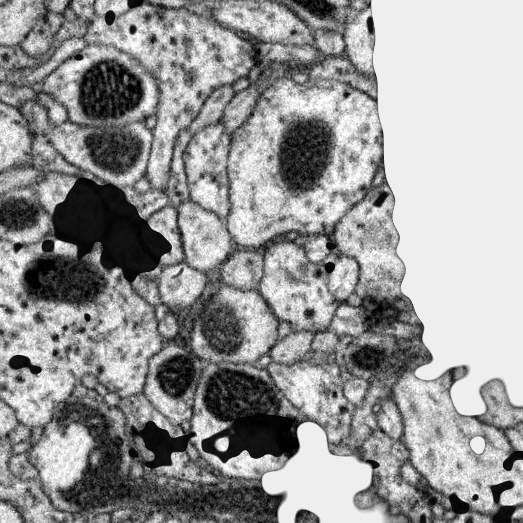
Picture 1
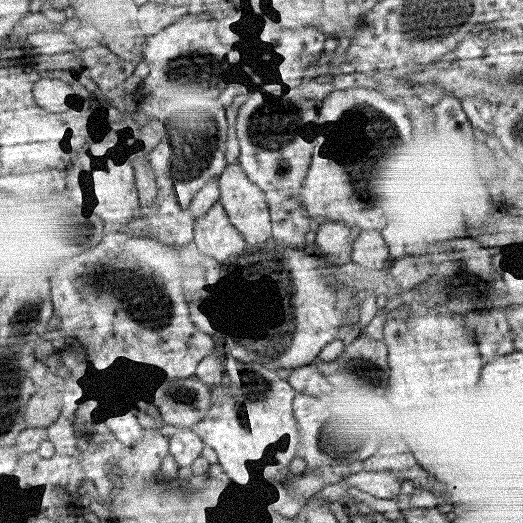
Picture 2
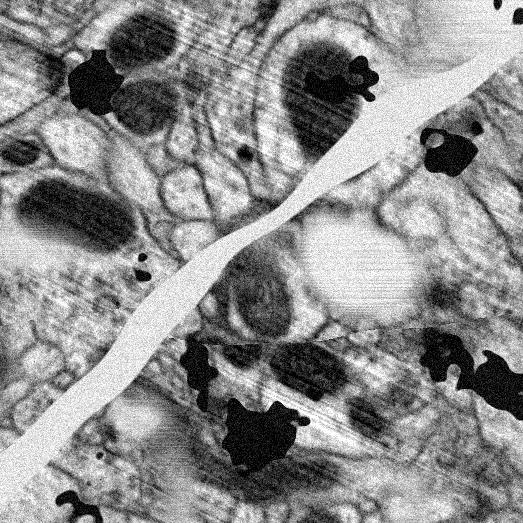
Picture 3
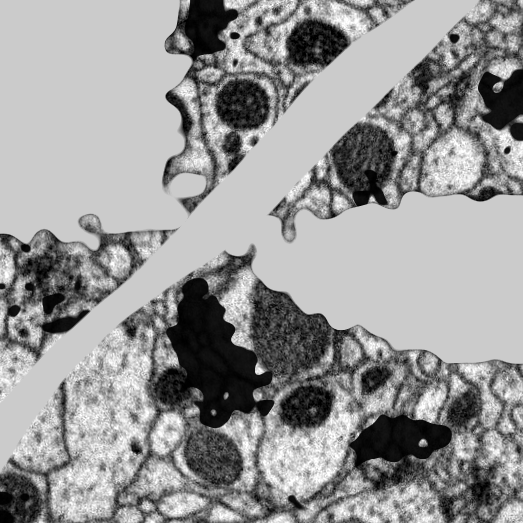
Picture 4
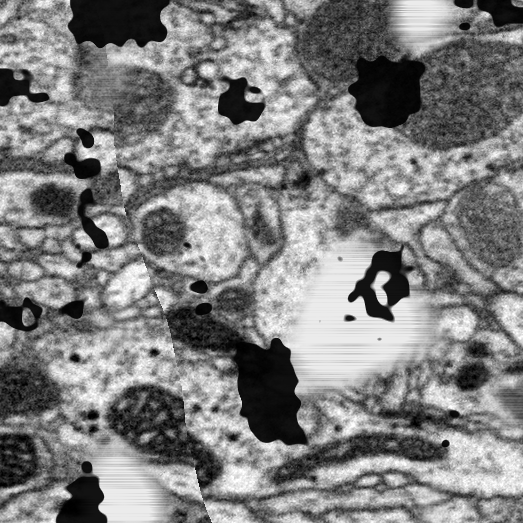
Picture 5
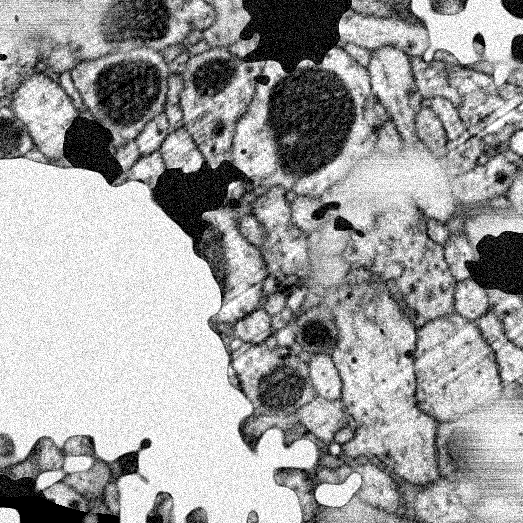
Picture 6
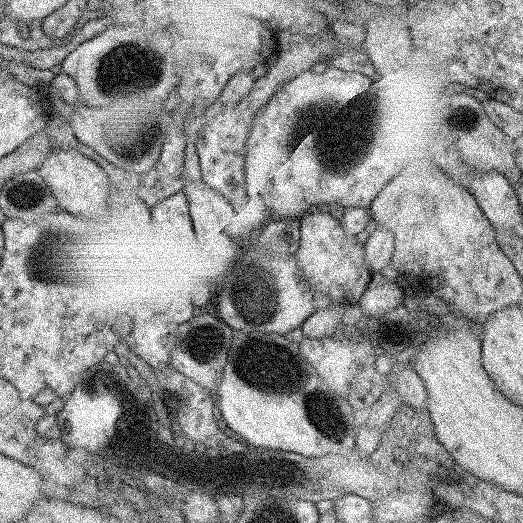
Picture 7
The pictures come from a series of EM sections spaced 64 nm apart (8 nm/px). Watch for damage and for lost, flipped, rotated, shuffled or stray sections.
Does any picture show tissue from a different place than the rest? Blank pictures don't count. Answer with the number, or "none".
5

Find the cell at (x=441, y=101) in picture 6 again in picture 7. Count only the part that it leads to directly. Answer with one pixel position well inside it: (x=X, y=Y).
(x=511, y=120)

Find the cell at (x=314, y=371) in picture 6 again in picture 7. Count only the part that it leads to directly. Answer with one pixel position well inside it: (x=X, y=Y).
(x=413, y=390)

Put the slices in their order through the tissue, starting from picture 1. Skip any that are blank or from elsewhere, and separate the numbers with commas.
1, 7, 3, 6, 4, 2

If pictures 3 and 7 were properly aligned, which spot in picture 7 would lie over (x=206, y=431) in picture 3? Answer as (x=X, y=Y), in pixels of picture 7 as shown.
(x=161, y=424)

